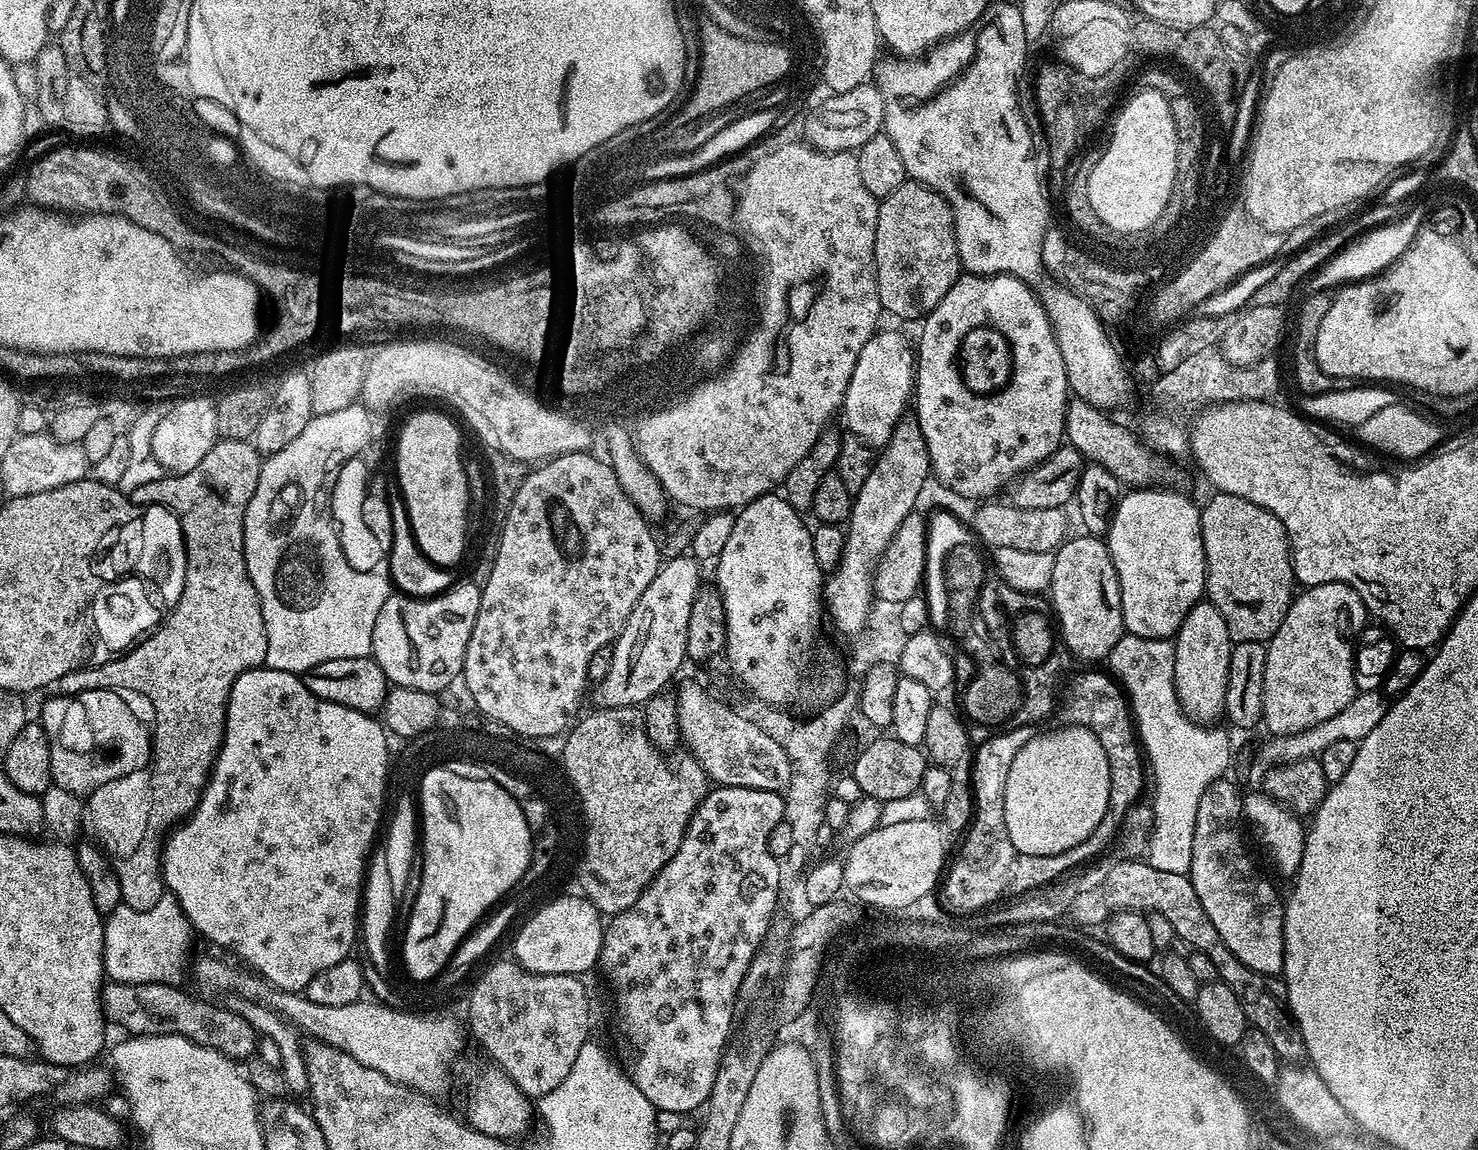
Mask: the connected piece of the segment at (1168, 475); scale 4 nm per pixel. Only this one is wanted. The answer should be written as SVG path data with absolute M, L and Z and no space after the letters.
M1075 398L1069 399L1068 405L1066 406L1066 414L1064 415L1064 434L1067 443L1071 447L1077 448L1085 461L1106 466L1106 470L1110 470L1110 474L1114 474L1114 478L1118 478L1121 485L1127 486L1129 489L1171 485L1173 483L1172 479L1176 476L1176 472L1170 465L1164 464L1168 463L1165 457L1145 447L1141 437L1133 429L1132 433L1130 429L1123 428L1122 425L1108 420L1108 416L1109 413L1107 411L1090 406L1090 402L1082 402Z

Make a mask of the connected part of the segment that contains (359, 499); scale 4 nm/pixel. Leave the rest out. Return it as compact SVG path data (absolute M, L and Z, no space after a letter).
M358 455L342 466L332 491L332 519L336 521L336 533L340 536L340 545L350 566L359 572L380 572L387 569L391 556L391 510L388 505L389 496L385 492L385 481L372 477L372 468L364 459L363 455Z

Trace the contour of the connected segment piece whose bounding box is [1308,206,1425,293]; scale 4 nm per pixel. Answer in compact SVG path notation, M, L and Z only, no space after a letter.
M1414 206L1410 208L1408 216L1399 217L1393 220L1391 224L1373 228L1360 237L1356 237L1309 279L1309 291L1313 293L1334 290L1349 283L1371 279L1379 275L1400 258L1409 245L1413 243L1424 225L1425 220L1422 219L1420 210Z

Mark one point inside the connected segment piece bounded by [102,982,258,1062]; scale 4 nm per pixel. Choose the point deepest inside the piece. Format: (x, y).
(144, 1010)

